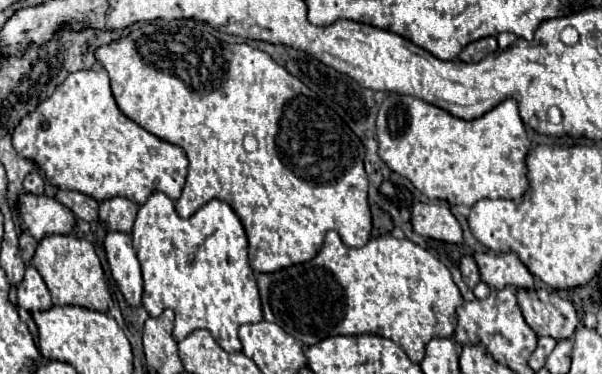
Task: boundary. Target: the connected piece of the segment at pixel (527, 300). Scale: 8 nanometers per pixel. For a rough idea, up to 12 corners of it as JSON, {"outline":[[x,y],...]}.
{"outline":[[543,287],[517,289],[537,335],[569,339],[579,325],[573,303]]}

